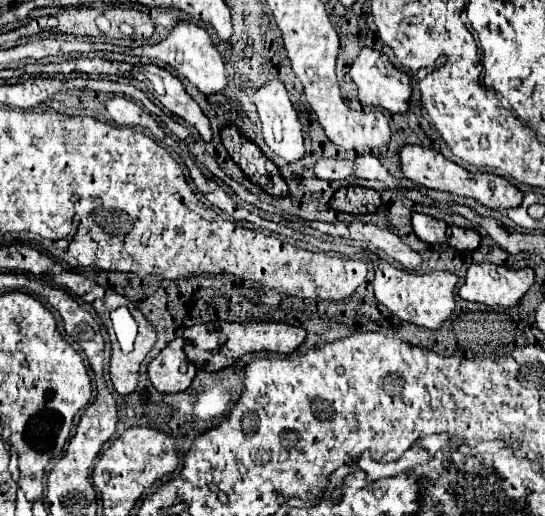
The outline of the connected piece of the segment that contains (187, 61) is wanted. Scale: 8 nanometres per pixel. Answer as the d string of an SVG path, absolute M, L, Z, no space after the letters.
M177 21L175 27L169 31L169 35L155 45L141 45L135 49L129 47L117 47L113 51L123 51L123 53L131 53L131 55L139 55L139 57L151 57L151 59L161 59L169 65L173 65L183 77L187 77L201 93L221 93L227 85L227 75L225 75L225 67L223 67L223 59L221 53L217 51L217 47L211 41L211 35L207 33L207 29L197 27L193 23L187 21Z

